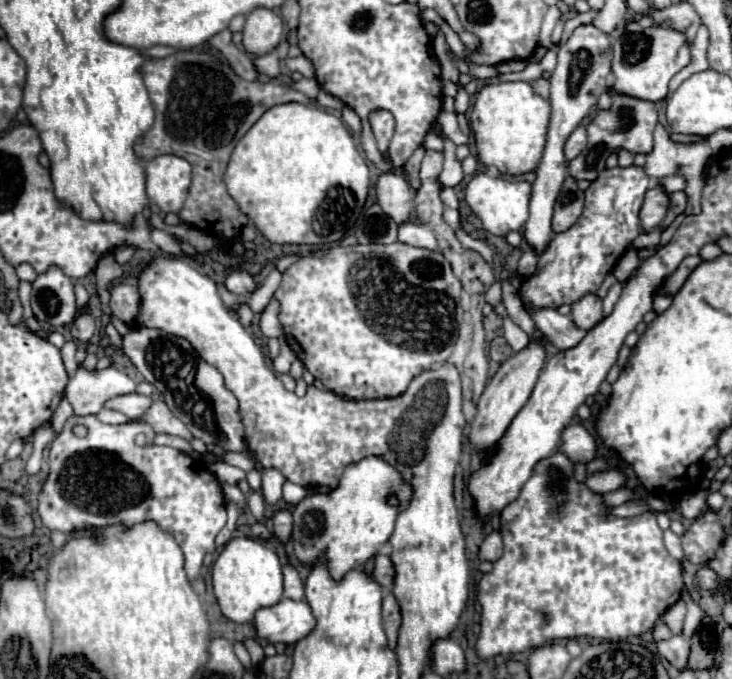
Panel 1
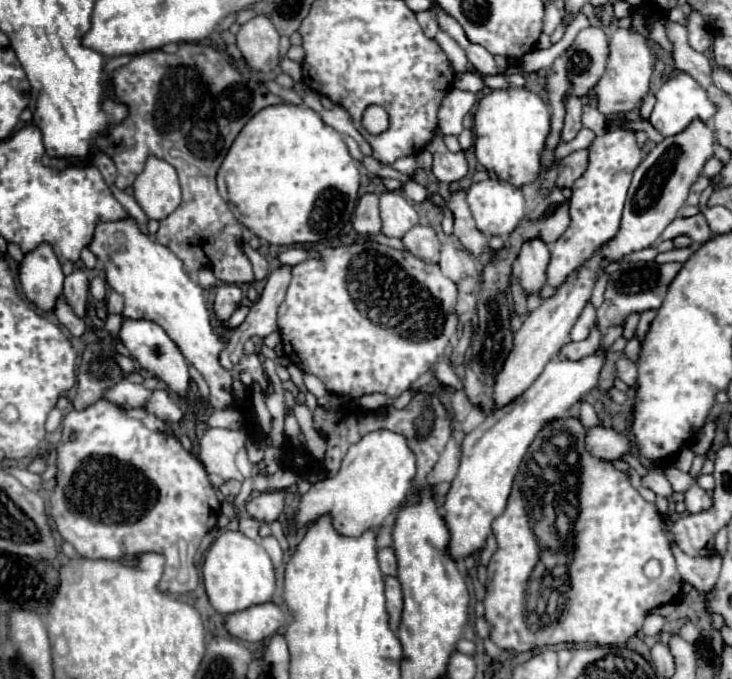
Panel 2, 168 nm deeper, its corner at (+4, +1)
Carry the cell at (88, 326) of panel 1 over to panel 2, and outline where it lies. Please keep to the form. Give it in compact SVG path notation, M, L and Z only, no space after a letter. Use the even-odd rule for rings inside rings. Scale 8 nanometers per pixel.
M74 269L66 279L64 279L64 297L68 305L74 309L78 317L84 317L86 313L86 301L88 301L88 275L84 269Z

